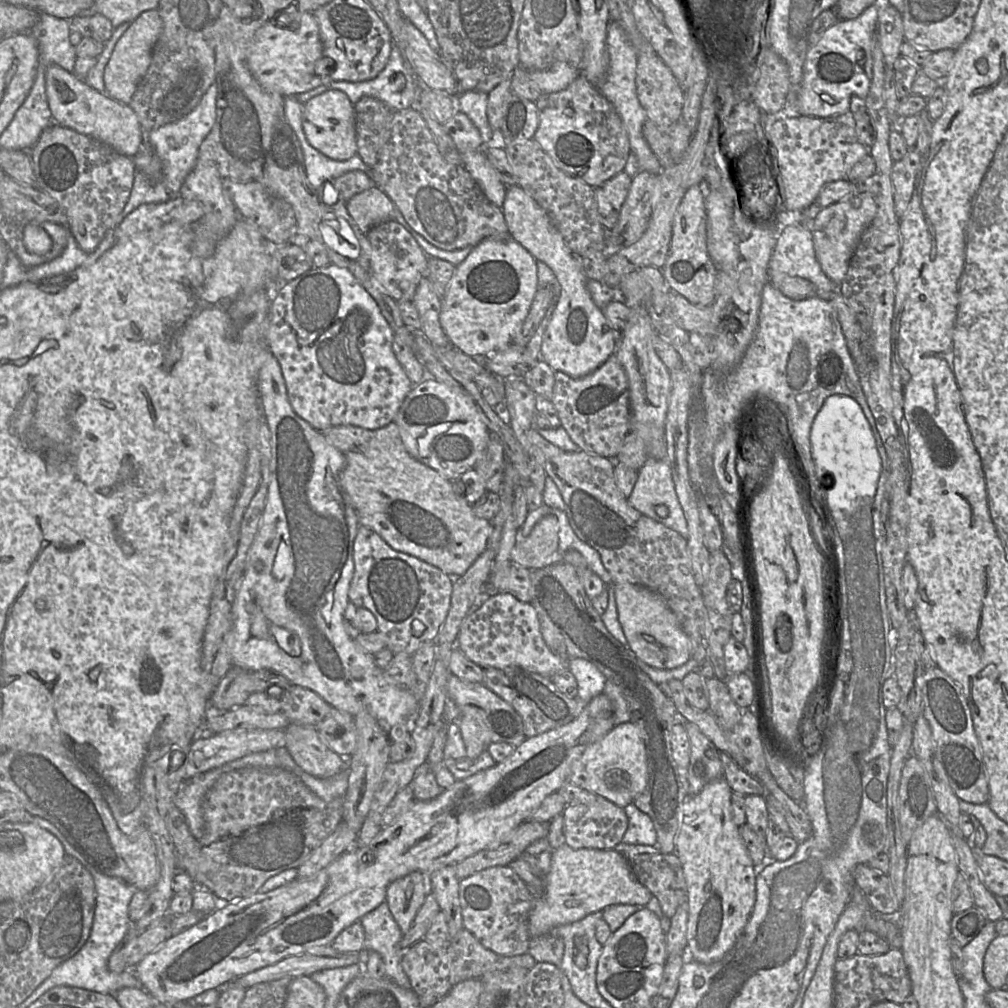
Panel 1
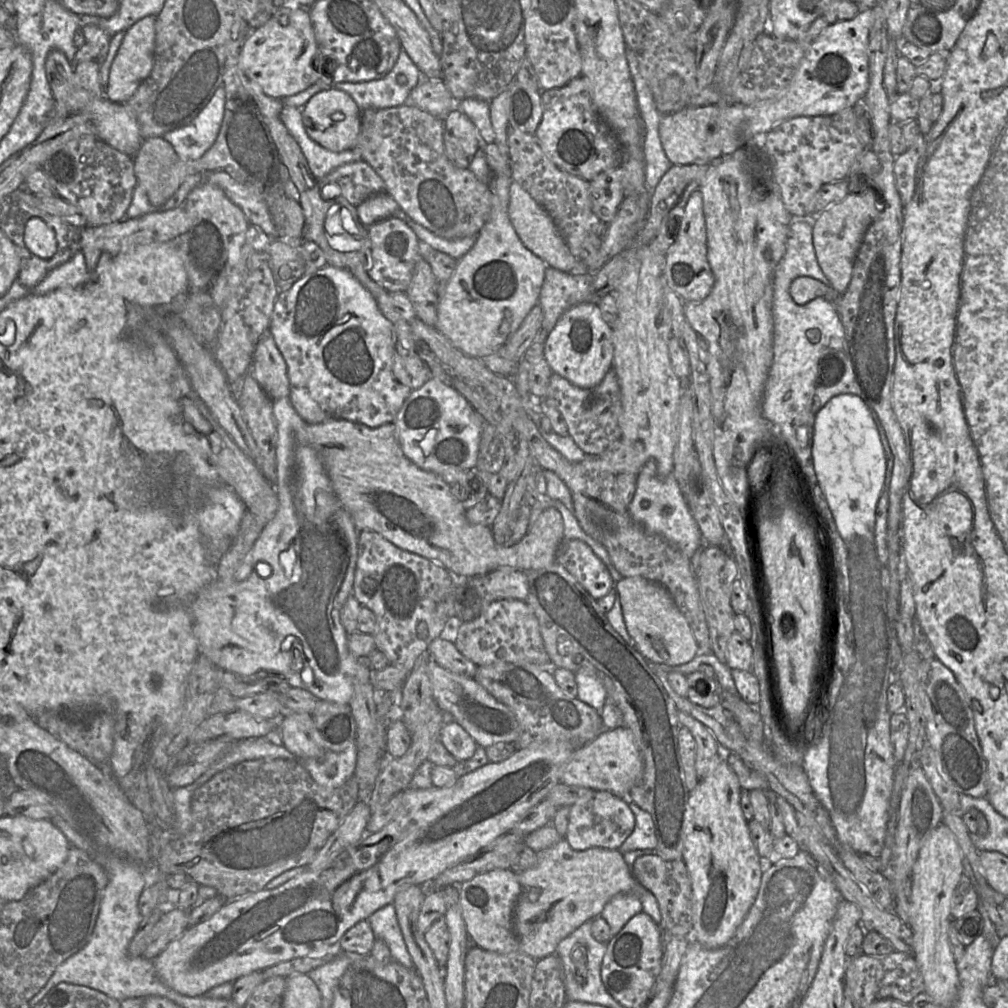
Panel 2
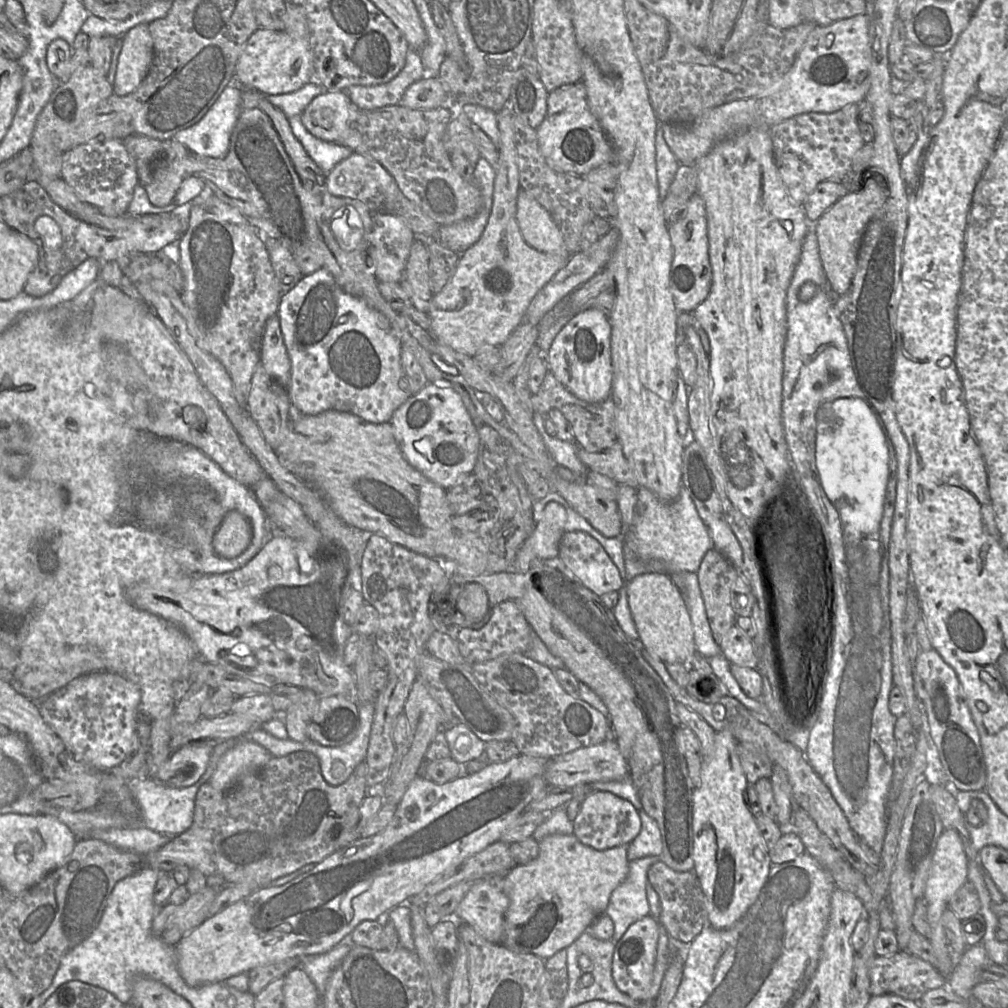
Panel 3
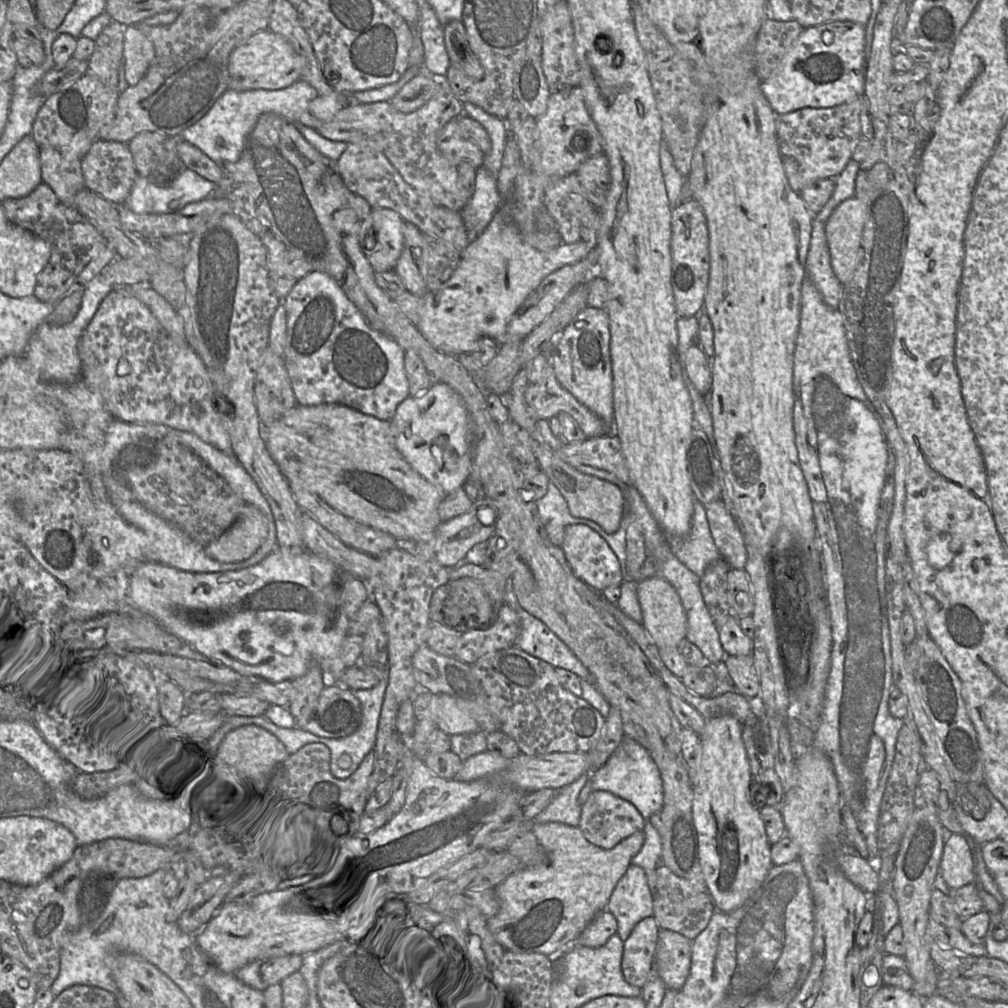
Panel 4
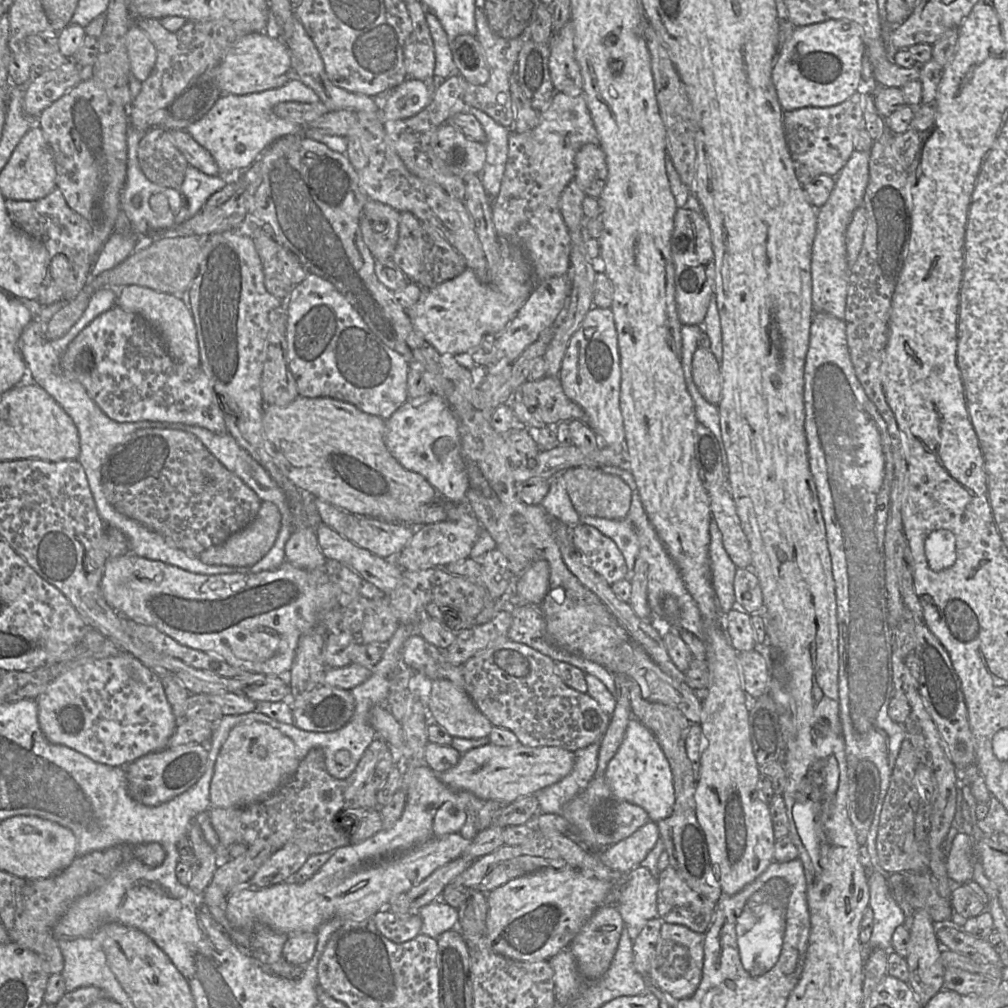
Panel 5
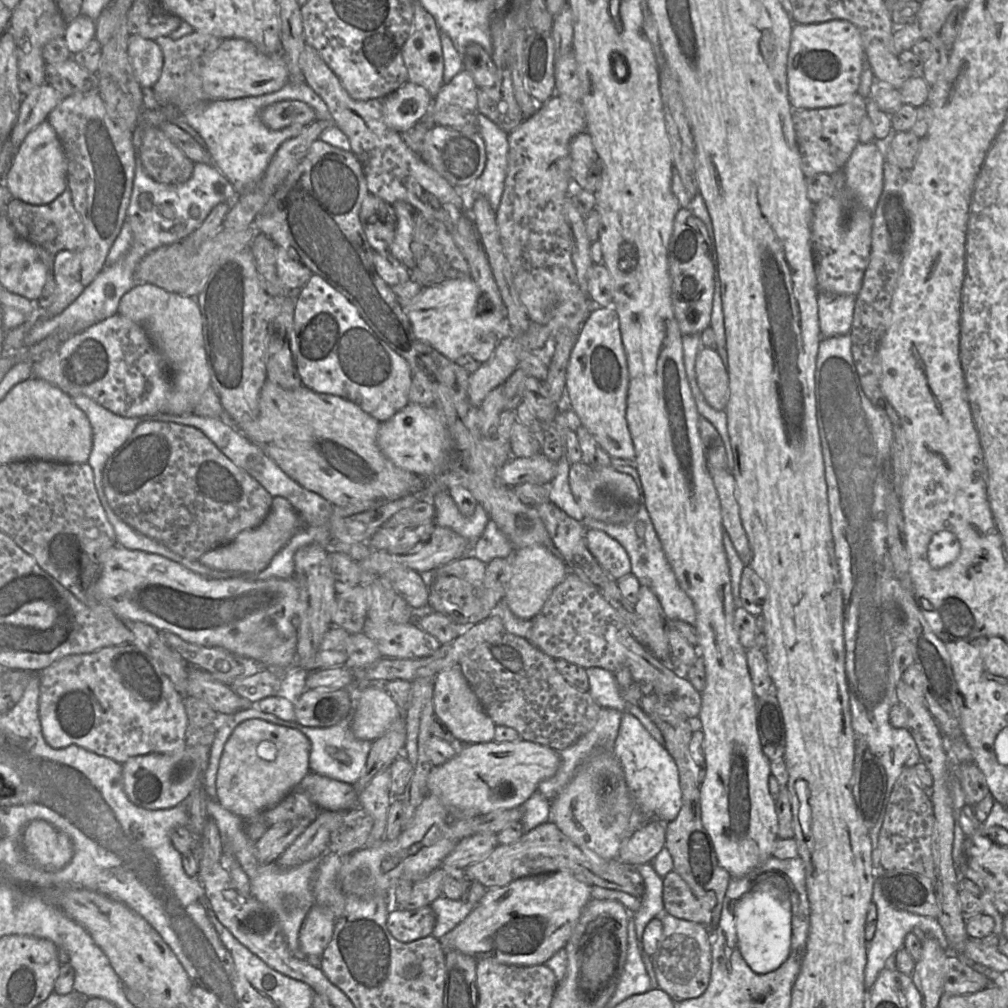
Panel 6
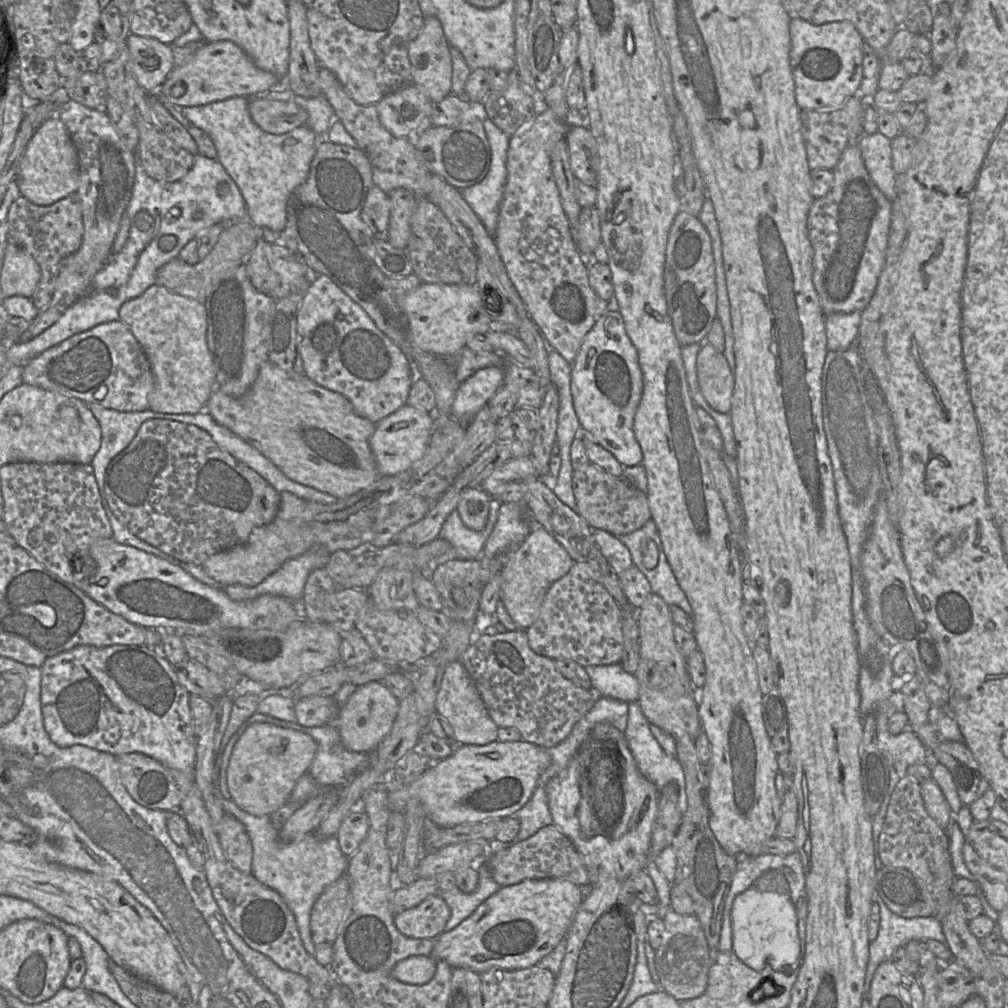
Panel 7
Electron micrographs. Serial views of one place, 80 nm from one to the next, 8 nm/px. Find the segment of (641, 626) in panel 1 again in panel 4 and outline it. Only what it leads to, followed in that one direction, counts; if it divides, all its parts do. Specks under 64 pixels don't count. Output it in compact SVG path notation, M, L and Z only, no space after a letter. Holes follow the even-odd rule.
M660 576L643 579L637 584L637 598L641 608L641 624L650 633L658 648L678 647L686 639L687 616L675 588Z

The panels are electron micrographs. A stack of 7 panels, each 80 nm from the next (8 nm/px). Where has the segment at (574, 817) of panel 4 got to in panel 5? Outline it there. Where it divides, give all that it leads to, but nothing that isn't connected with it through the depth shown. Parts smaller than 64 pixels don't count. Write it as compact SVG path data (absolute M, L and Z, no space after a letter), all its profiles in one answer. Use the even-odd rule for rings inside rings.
M600 740L575 751L571 772L536 794L540 814L560 814L566 803L585 790L597 768L599 748Z

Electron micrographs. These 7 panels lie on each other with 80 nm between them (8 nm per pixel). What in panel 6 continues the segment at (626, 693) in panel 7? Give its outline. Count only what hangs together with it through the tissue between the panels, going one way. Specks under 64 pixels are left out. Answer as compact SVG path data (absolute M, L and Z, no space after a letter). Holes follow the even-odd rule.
M601 667L586 668L589 693L602 708L613 708L625 712L628 704L621 694L613 672Z

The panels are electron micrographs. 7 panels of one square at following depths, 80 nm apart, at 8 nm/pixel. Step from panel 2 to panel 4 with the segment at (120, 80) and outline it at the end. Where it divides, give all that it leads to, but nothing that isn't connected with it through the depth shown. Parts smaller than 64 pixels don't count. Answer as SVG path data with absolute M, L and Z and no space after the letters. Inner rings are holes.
M136 25L124 31L124 77L128 86L135 86L144 77L155 57L152 41Z

